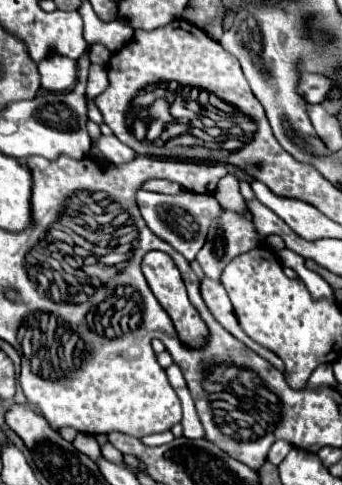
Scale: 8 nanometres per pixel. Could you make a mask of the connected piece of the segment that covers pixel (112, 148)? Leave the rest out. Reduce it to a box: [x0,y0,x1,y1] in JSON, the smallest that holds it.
[92,123,136,163]

